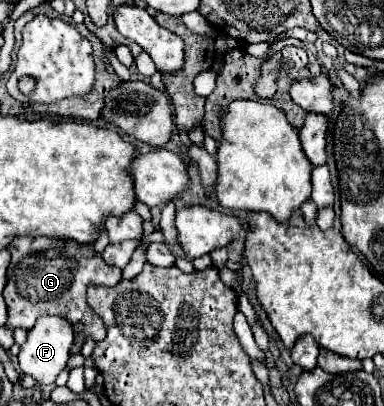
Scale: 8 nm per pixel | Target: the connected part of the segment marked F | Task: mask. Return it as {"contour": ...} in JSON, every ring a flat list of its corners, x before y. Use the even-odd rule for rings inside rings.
{"contour":[[39,317,33,329,27,333,27,341,19,351,19,367,25,375,37,379,39,385,49,385,63,371,69,361,69,347,73,345,73,327,63,317]]}

